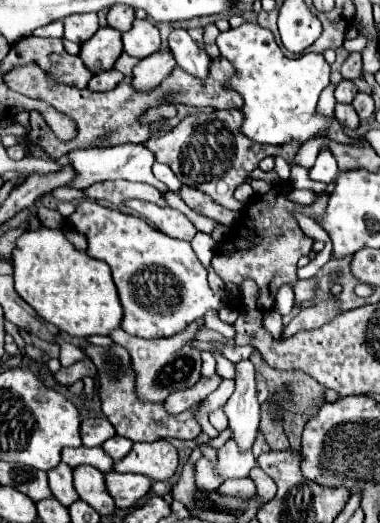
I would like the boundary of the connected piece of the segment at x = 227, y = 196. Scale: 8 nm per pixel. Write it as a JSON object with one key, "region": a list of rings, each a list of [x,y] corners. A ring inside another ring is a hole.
{"region":[[[213,110],[213,112],[197,112],[185,116],[177,126],[173,126],[167,134],[159,138],[149,138],[147,148],[155,152],[157,162],[167,164],[175,176],[191,188],[197,188],[211,196],[221,206],[241,212],[243,204],[233,198],[233,190],[247,180],[247,176],[259,168],[259,162],[265,156],[281,156],[291,165],[290,183],[296,189],[309,189],[323,192],[327,188],[325,182],[311,180],[309,168],[295,164],[295,156],[299,152],[299,142],[287,142],[287,146],[259,146],[259,142],[251,142],[245,134],[239,134],[239,124],[243,124],[241,110]]]}

